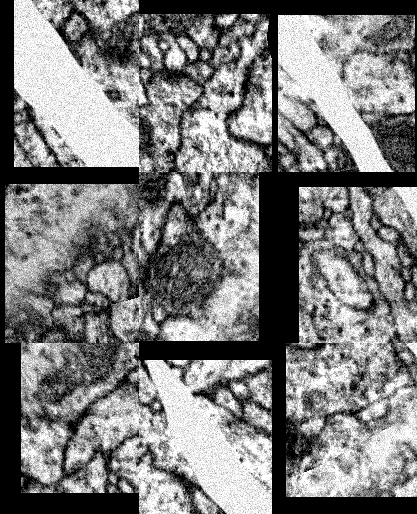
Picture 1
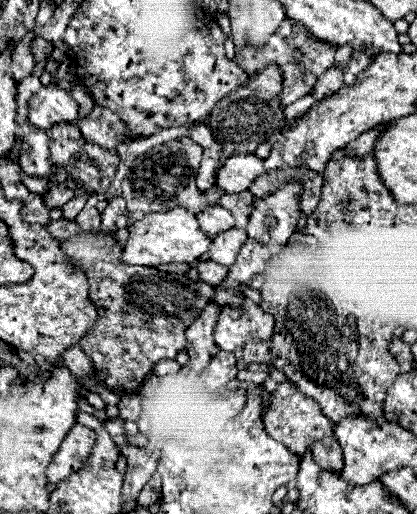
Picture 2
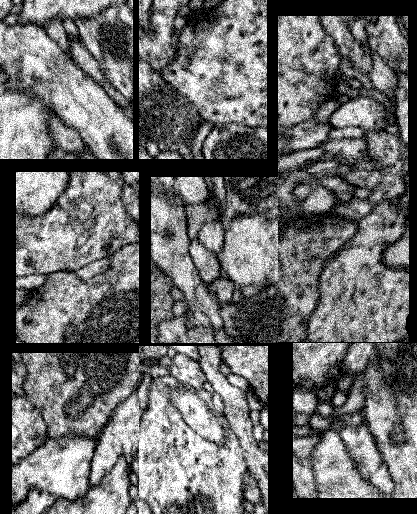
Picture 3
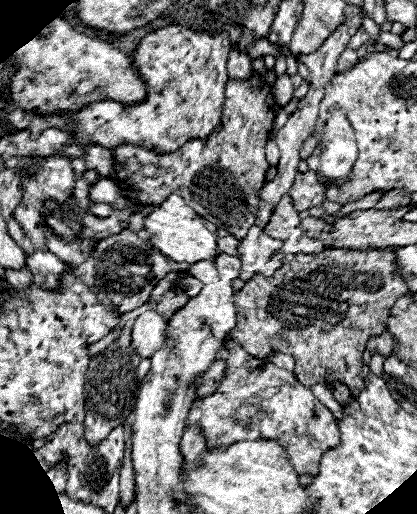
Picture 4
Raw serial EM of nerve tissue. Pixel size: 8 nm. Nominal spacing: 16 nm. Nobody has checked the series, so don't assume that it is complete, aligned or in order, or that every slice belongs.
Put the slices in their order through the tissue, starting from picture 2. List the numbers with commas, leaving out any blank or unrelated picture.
2, 1, 3, 4

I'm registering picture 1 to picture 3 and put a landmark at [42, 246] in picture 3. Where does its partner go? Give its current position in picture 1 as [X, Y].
[318, 385]

